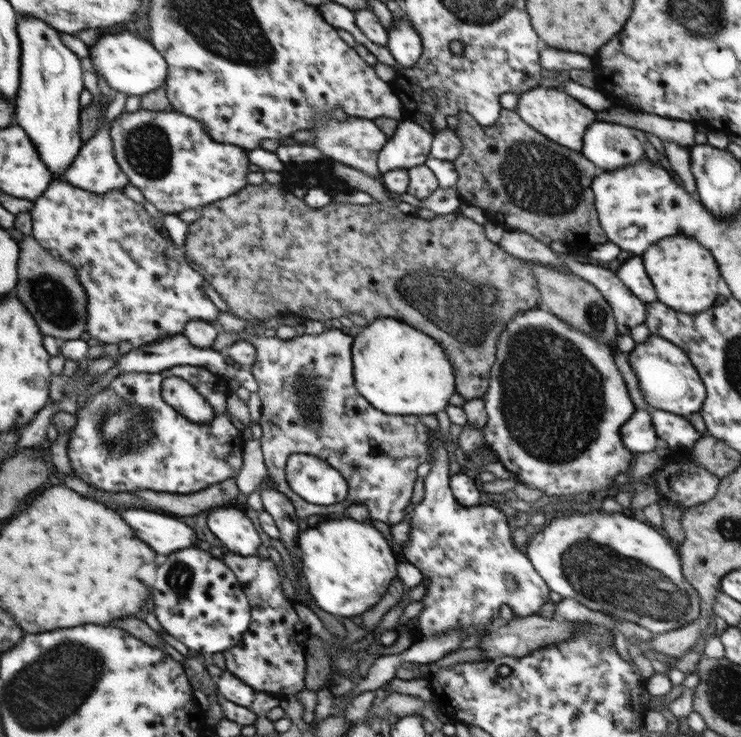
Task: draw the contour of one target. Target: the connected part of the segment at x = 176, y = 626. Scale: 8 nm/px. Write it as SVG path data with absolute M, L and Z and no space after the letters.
M197 546L172 551L164 556L164 562L158 566L158 574L154 580L154 615L167 636L179 640L196 654L211 656L215 652L224 652L236 646L248 630L251 607L242 590L242 585L234 571L230 570L223 558L217 559Z

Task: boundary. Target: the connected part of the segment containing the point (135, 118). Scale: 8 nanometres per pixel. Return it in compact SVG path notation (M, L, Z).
M123 111L111 124L116 163L128 181L142 191L146 201L167 215L197 209L220 201L247 186L247 151L240 146L216 142L207 129L180 111Z

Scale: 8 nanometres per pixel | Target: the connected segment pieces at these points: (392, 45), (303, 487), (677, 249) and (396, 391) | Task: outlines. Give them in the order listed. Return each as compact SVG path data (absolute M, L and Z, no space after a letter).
M407 16L402 19L394 18L394 26L390 25L388 30L386 46L402 68L416 66L422 54L422 40Z
M310 453L288 455L286 480L298 496L315 505L333 505L348 496L349 486L342 474Z
M680 234L662 238L642 254L642 262L650 280L656 286L658 300L664 302L666 306L680 312L694 314L694 312L709 309L714 304L720 270L712 254L696 239L688 235L680 236Z
M378 318L368 324L352 341L354 386L359 394L374 408L390 415L424 416L436 414L450 405L450 398L456 392L454 369L444 349L428 334L398 322L394 318Z

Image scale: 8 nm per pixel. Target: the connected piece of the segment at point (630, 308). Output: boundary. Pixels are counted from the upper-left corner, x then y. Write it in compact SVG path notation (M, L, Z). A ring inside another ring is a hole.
M570 253L558 254L563 265L573 274L594 284L612 307L617 324L617 334L630 334L630 330L644 323L648 308L640 302L628 287L616 276L616 273L602 266L576 262Z

